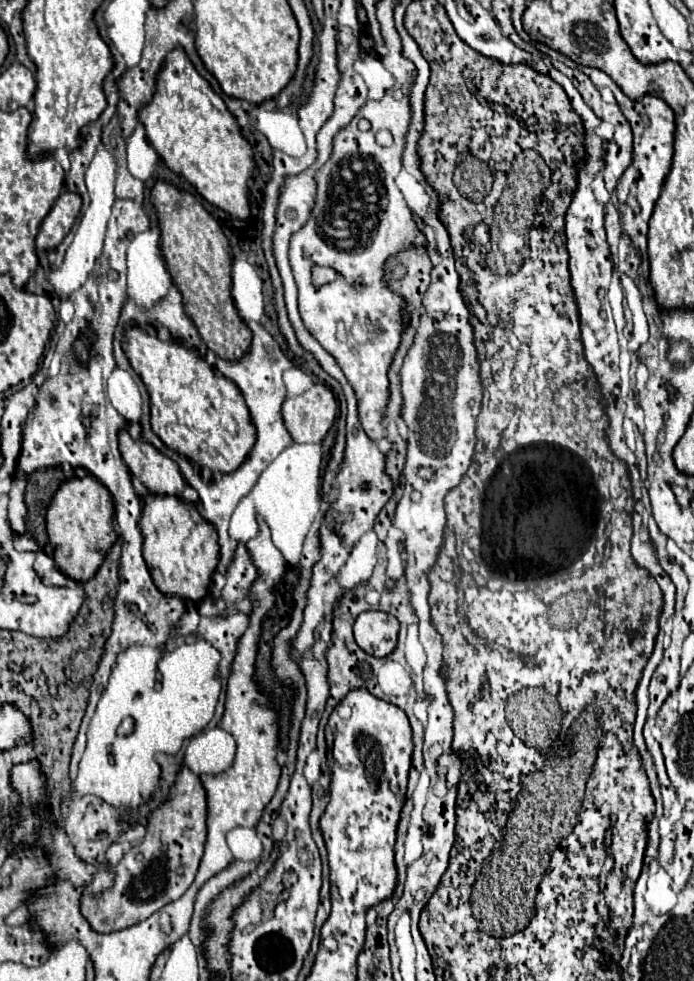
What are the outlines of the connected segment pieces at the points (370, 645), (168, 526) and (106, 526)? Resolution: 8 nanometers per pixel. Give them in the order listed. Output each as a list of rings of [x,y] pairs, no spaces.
[[[378,610],[362,612],[354,622],[354,638],[364,652],[378,658],[388,656],[398,640],[398,620]]]
[[[152,494],[142,500],[140,532],[142,532],[142,552],[152,574],[154,584],[168,596],[178,596],[184,600],[202,600],[212,584],[212,574],[218,564],[218,536],[214,526],[200,516],[194,504],[178,496]]]
[[[92,476],[66,480],[48,506],[46,532],[54,546],[54,562],[60,572],[76,582],[90,580],[118,538],[114,532],[114,500],[106,486]]]

